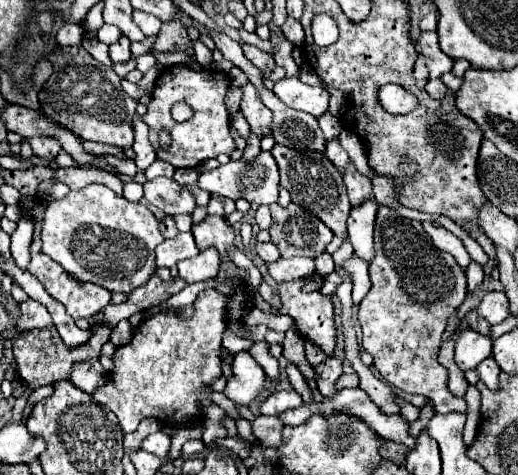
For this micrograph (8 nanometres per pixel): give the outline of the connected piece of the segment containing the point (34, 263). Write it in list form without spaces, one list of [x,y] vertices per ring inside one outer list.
[[[52,199],[34,201],[34,205],[30,207],[30,211],[26,211],[26,213],[30,215],[30,219],[34,221],[34,239],[32,239],[32,243],[30,243],[30,257],[32,257],[32,261],[30,261],[30,265],[28,265],[28,271],[44,285],[44,289],[46,289],[56,301],[60,301],[60,303],[66,307],[66,311],[68,311],[68,315],[70,315],[72,319],[80,319],[80,317],[86,317],[86,319],[88,319],[88,317],[96,315],[100,309],[104,309],[104,307],[110,303],[112,293],[110,293],[108,289],[100,287],[100,285],[82,283],[82,281],[74,279],[72,275],[68,275],[68,273],[62,269],[60,263],[52,261],[48,255],[44,255],[44,253],[40,251],[40,227],[42,227],[40,223],[44,221],[44,209],[48,207],[50,201],[52,201]]]

